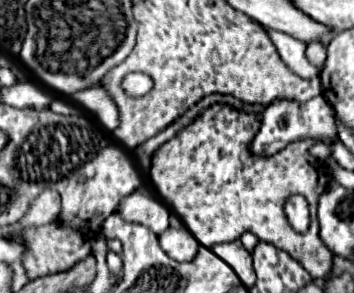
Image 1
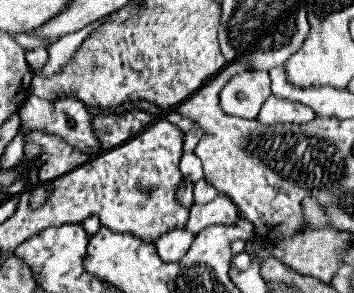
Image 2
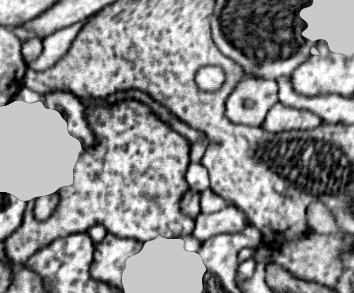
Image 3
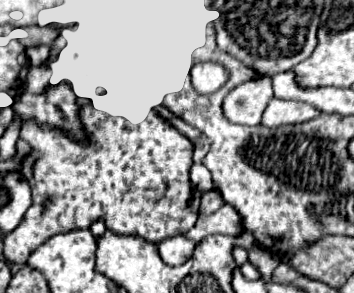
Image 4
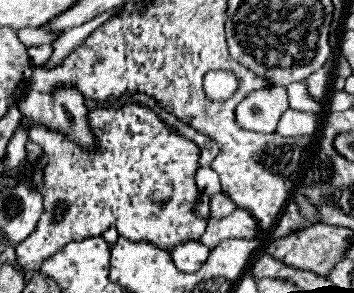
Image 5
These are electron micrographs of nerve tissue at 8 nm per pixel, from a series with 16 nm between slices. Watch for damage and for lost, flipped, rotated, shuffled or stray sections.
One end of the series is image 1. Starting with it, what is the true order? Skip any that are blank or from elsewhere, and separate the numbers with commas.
1, 3, 2, 5, 4

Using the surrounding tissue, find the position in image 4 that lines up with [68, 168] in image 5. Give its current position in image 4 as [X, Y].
[59, 162]

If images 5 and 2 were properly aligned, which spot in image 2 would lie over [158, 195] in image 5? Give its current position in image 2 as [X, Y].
[145, 184]

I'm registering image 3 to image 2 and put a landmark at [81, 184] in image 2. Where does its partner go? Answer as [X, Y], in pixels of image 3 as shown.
[86, 193]

